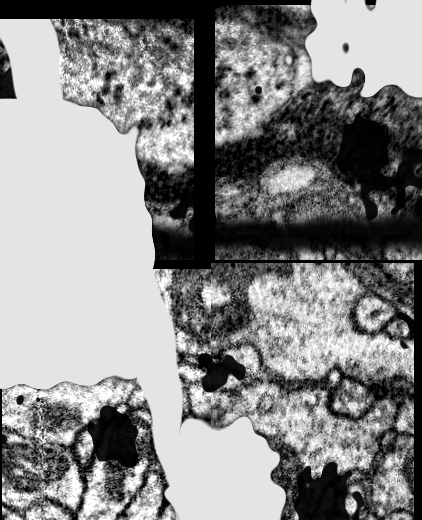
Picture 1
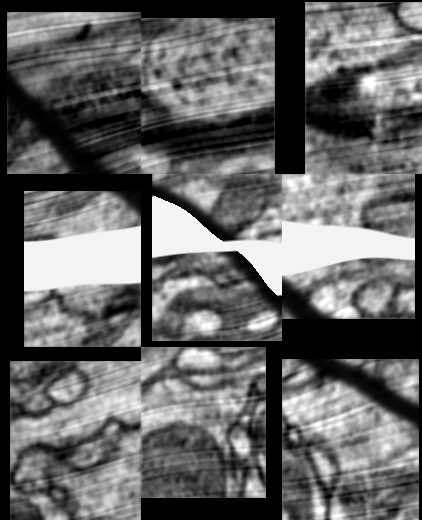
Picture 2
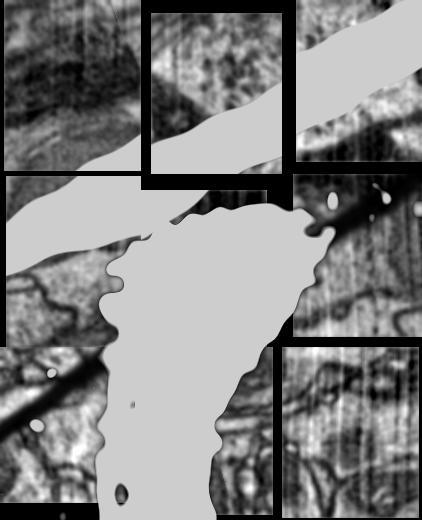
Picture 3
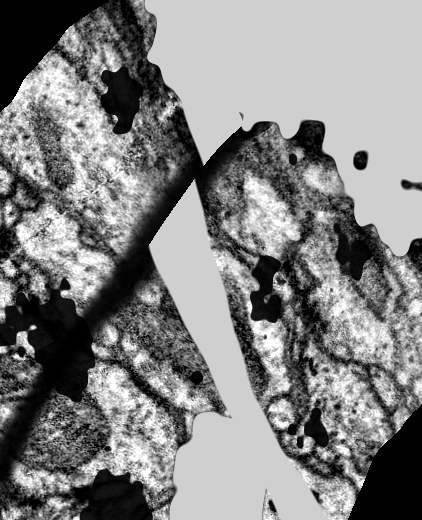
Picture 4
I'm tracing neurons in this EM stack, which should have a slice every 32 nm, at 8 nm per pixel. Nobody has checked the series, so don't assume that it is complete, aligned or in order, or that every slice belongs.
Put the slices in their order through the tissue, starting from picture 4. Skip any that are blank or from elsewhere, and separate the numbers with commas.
4, 2, 1, 3

